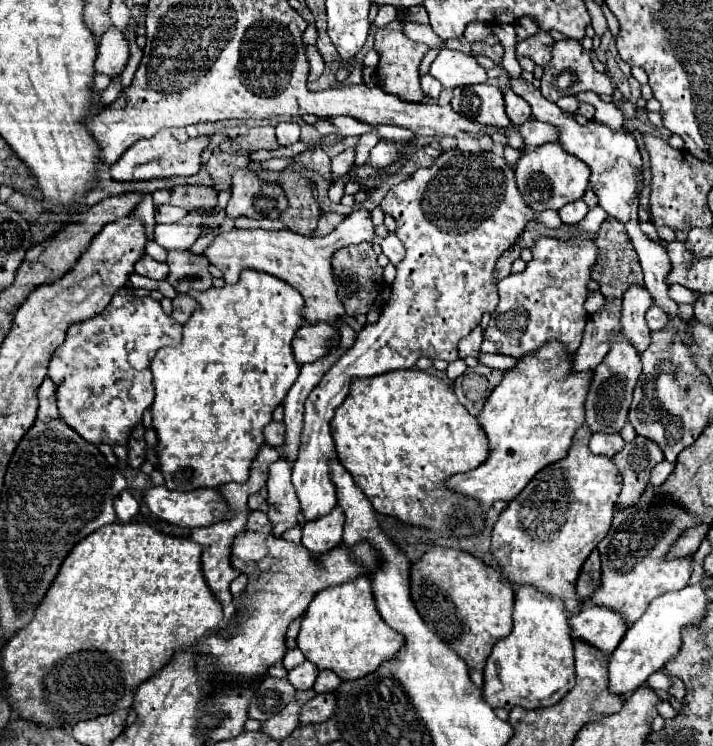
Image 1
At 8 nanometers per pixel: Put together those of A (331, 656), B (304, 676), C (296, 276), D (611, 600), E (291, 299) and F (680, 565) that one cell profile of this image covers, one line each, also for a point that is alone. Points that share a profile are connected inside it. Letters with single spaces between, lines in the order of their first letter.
A
B
C
D F
E

